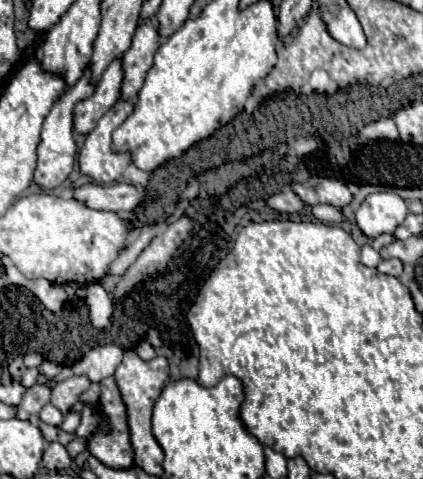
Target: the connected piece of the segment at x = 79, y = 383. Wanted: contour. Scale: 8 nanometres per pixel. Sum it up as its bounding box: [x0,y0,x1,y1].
[52,376,90,414]

